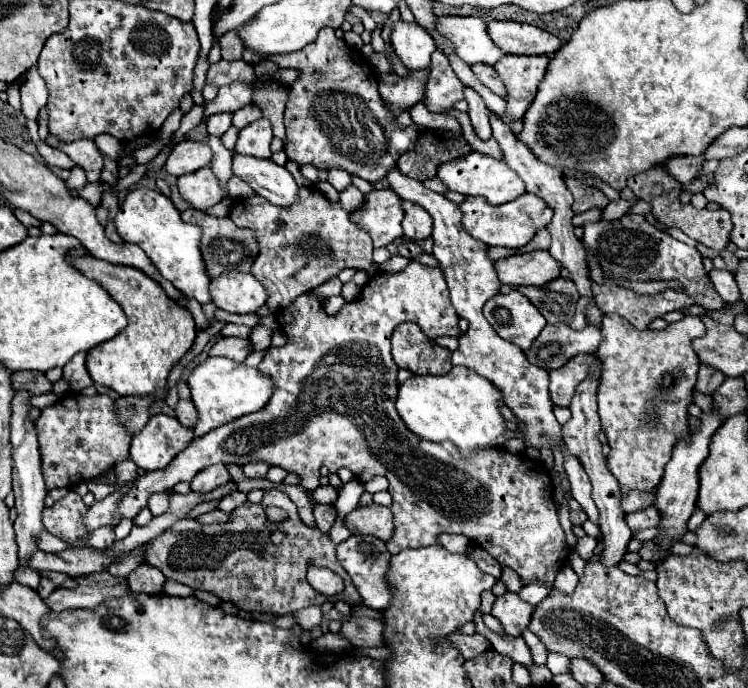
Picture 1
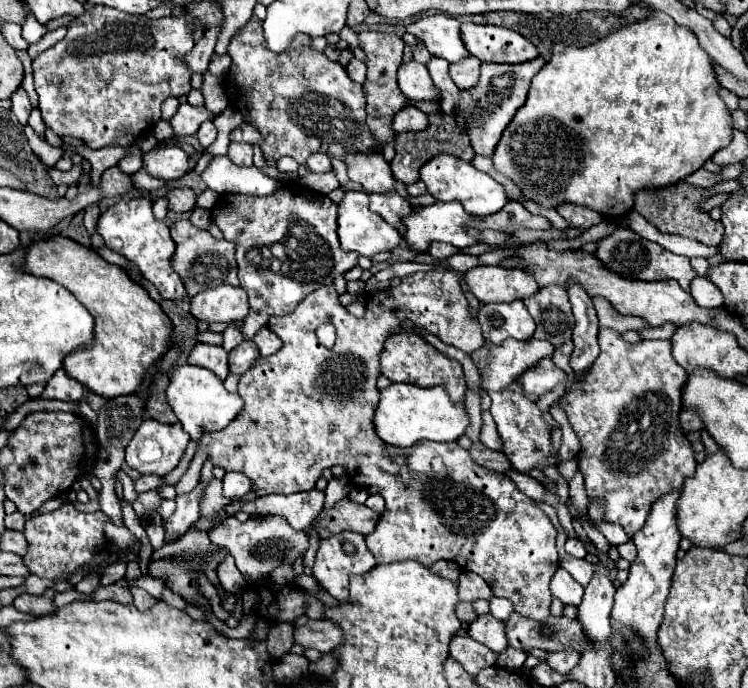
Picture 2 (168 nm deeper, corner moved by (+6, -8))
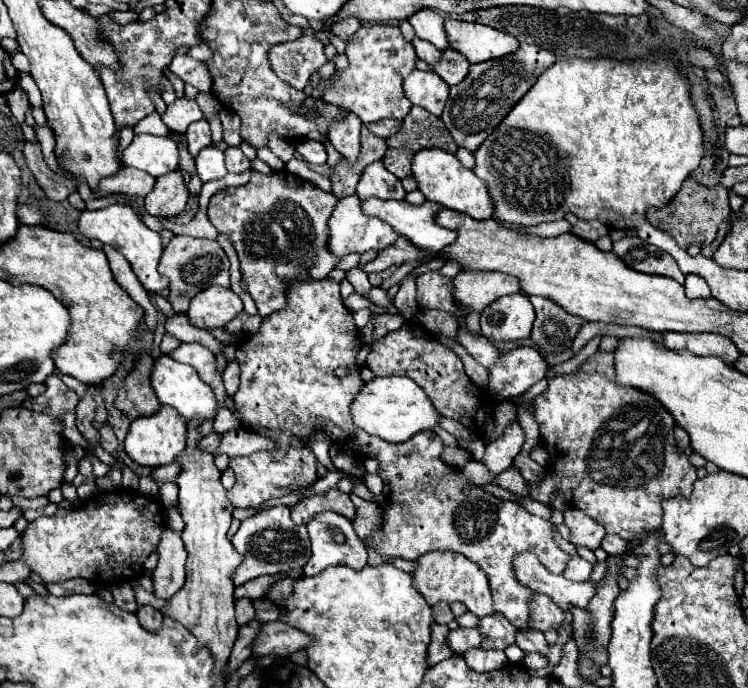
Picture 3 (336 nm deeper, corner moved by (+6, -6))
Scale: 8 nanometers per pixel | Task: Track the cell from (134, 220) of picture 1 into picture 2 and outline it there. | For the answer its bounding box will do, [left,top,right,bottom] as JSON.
[96,197,188,301]

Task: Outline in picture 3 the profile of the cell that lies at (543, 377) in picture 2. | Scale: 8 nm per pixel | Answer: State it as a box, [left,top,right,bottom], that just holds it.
[488,347,546,399]

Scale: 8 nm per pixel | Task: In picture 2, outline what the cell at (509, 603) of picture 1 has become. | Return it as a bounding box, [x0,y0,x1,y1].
[468,613,508,653]

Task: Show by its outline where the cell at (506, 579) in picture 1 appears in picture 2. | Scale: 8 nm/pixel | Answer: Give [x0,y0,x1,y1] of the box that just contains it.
[458,571,492,601]

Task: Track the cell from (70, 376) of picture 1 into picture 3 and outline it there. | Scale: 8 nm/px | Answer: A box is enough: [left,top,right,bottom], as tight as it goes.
[22,375,86,447]

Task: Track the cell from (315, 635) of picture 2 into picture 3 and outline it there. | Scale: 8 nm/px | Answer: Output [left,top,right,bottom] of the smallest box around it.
[252,621,312,657]

